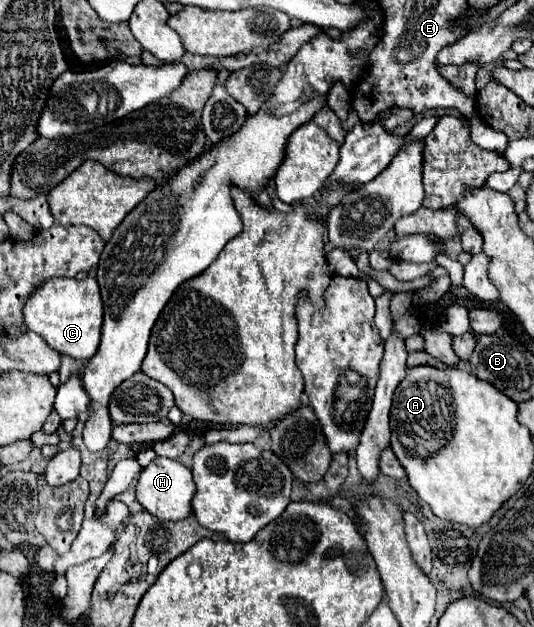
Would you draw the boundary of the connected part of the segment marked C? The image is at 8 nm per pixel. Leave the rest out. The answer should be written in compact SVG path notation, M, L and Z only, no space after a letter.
M59 276L45 280L27 298L27 304L23 308L23 324L27 330L43 336L47 346L55 348L59 354L67 354L77 360L89 360L97 352L103 324L103 302L97 280Z

